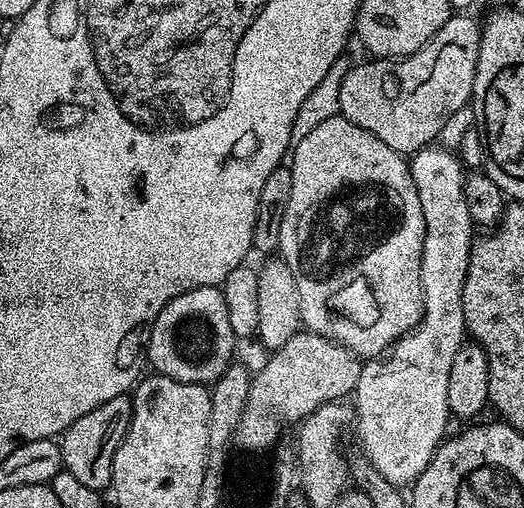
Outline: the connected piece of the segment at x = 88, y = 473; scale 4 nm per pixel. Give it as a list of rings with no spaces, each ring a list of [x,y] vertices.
[[[120,395],[111,397],[111,401],[103,401],[99,409],[91,409],[91,413],[79,417],[79,421],[71,424],[59,439],[64,470],[71,472],[82,485],[104,492],[113,482],[115,453],[131,425],[132,416],[132,398],[129,395]]]

